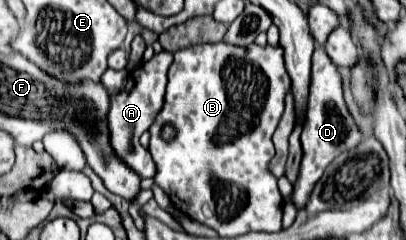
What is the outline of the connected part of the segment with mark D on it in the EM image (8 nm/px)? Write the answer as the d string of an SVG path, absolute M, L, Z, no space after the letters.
M323 46L315 48L313 52L313 70L311 70L311 88L309 88L309 100L307 100L307 114L301 134L303 144L303 160L301 160L301 172L297 182L293 184L293 204L297 210L305 208L309 204L309 196L317 184L317 180L323 176L327 164L335 160L341 152L347 152L349 148L355 148L363 140L363 134L351 116L345 100L343 100L343 78L337 70L337 66L329 60Z

